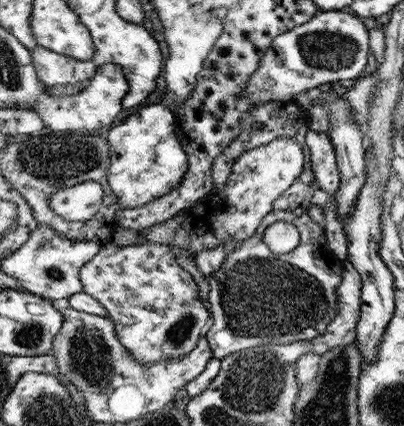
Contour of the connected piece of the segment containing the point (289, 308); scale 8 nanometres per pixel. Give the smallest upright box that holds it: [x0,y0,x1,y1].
[205,209,346,360]

